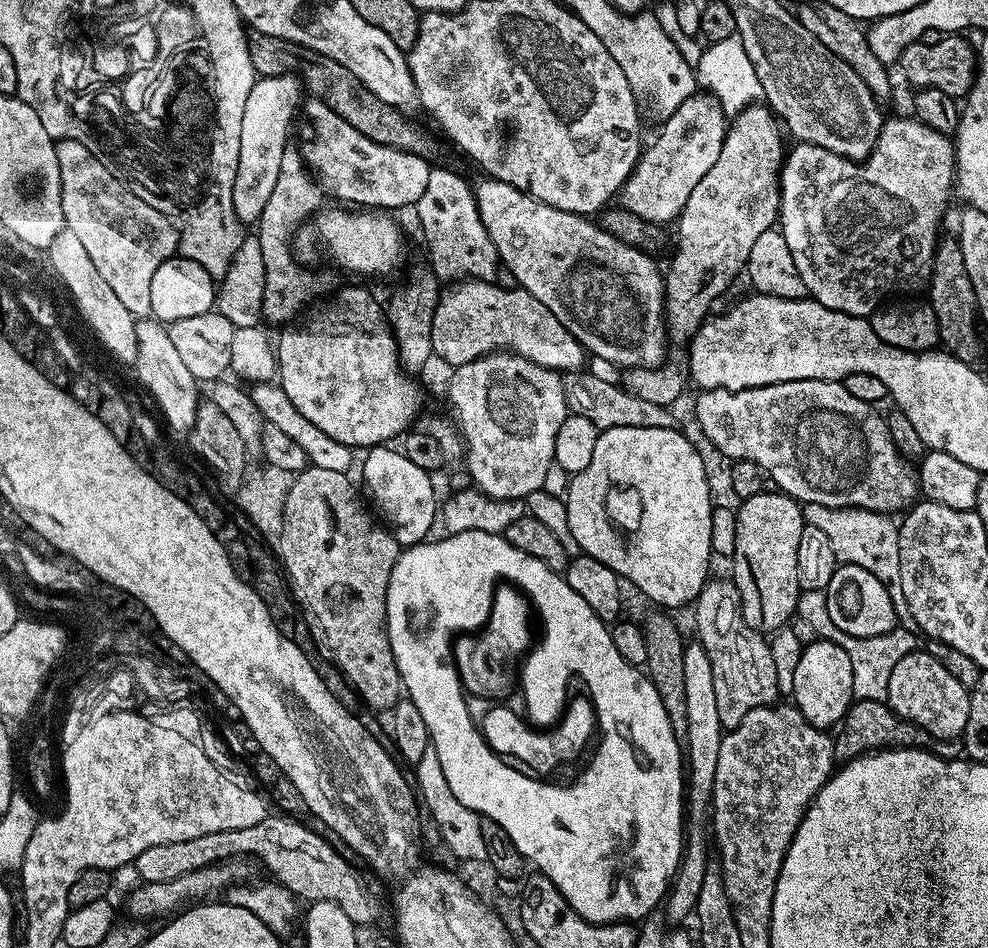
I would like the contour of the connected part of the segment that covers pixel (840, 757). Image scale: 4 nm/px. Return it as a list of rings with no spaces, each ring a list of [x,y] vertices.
[[[853,699],[835,729],[832,745],[837,761],[840,762],[853,760],[855,756],[862,756],[866,752],[874,752],[882,748],[926,748],[938,754],[938,758],[947,760],[958,760],[965,755],[963,739],[932,738],[925,728],[913,724],[911,720],[902,719],[888,703],[882,700]]]

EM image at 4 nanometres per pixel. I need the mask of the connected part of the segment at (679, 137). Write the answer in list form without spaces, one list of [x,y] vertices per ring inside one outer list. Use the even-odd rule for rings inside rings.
[[[697,94],[686,98],[659,128],[656,141],[641,151],[628,181],[620,187],[618,204],[647,224],[663,226],[671,225],[679,217],[694,186],[698,186],[698,182],[706,178],[710,166],[718,162],[726,131],[726,113],[711,96]]]

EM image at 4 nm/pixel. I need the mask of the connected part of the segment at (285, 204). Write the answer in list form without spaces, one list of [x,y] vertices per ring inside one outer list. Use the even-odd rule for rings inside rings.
[[[289,146],[282,154],[278,182],[274,182],[274,190],[266,202],[266,210],[262,210],[258,221],[258,239],[262,246],[262,260],[266,266],[262,316],[265,321],[269,320],[269,325],[284,326],[295,321],[305,308],[333,291],[334,283],[332,284],[330,273],[311,272],[308,266],[294,255],[297,232],[325,207],[324,200],[326,201],[326,193],[308,171],[308,165],[300,156],[299,147]]]

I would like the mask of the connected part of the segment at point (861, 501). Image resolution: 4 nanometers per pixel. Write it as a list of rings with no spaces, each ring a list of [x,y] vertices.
[[[795,380],[794,382],[782,382],[781,384],[771,384],[770,386],[758,386],[757,388],[747,388],[731,392],[725,388],[705,388],[699,393],[696,400],[696,420],[700,423],[700,428],[704,431],[704,436],[721,452],[724,456],[729,456],[729,461],[749,460],[758,466],[762,466],[768,473],[769,481],[779,491],[784,492],[801,505],[817,504],[827,508],[865,508],[871,512],[882,512],[885,514],[903,513],[912,507],[918,496],[918,472],[912,468],[907,459],[901,456],[894,446],[894,442],[888,433],[888,422],[883,415],[876,413],[877,409],[866,402],[858,402],[850,390],[839,380]]]

